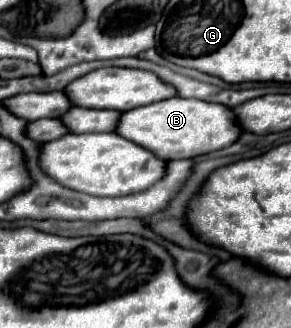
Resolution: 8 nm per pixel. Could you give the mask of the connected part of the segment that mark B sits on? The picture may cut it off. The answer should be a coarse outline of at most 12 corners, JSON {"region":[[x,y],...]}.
{"region":[[175,96],[125,112],[115,132],[163,160],[227,148],[231,106]]}

